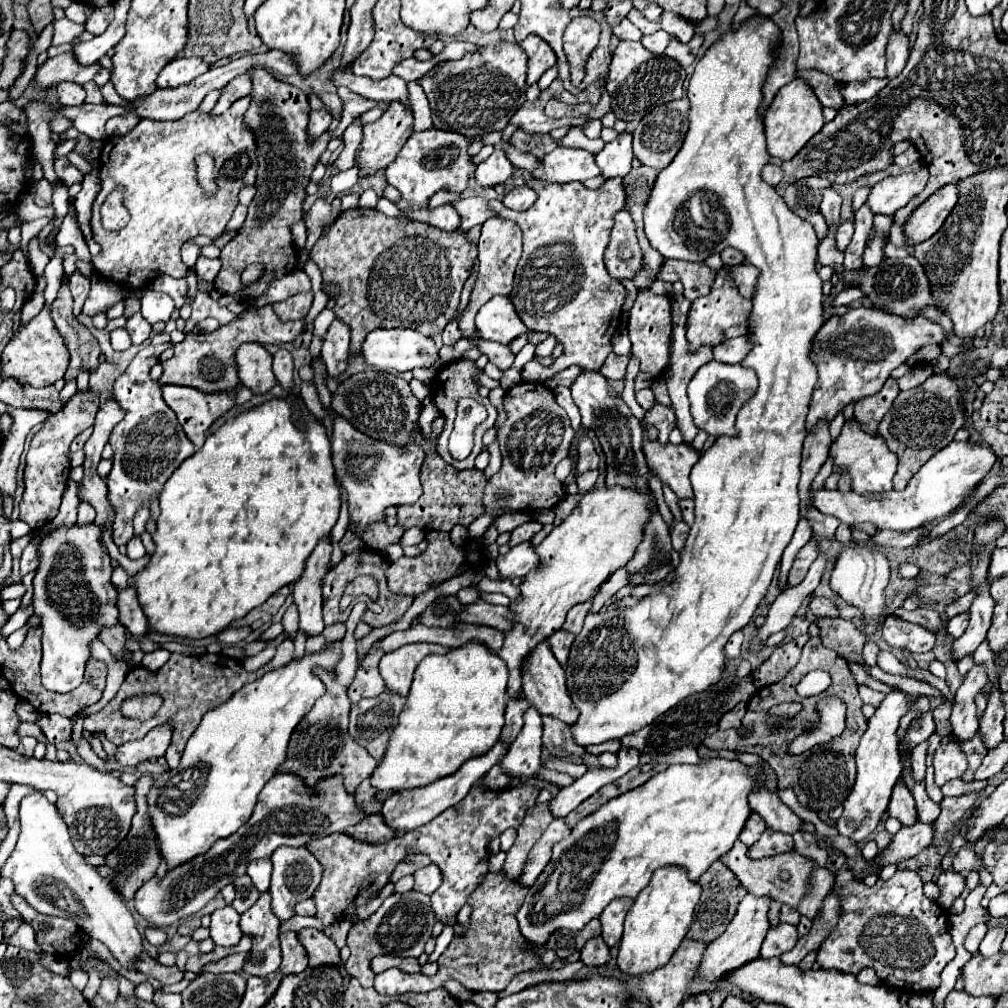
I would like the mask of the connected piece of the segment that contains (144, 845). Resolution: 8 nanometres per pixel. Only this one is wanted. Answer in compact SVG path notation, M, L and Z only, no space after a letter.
M144 775L140 777L140 781L136 783L136 815L132 819L132 829L130 829L130 835L128 839L124 839L116 851L112 851L106 861L108 861L108 867L112 867L118 875L114 881L114 885L118 887L118 891L122 893L124 899L132 899L134 893L154 877L158 865L160 865L160 853L158 853L158 845L156 845L156 839L154 839L154 831L150 827L150 821L148 821L148 815L146 815L146 809L148 809L148 803L146 803L146 793L150 791L150 783L152 783L152 777L150 775Z

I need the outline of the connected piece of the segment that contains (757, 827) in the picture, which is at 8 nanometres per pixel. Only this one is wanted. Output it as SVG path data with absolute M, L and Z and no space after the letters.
M752 813L752 815L748 817L742 833L740 833L740 841L742 841L746 847L750 847L750 845L754 845L754 843L760 839L760 835L762 835L764 829L766 829L766 823L762 823L762 817Z

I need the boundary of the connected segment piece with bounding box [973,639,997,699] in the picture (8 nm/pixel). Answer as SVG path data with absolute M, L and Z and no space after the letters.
M985 639L973 654L974 663L983 664L987 669L987 674L990 681L982 690L982 693L986 696L987 699L989 699L992 687L997 681L997 673L994 664L993 653L988 646L988 641Z

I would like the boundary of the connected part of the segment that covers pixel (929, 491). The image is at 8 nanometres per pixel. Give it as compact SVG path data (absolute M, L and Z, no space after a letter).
M952 441L948 447L938 451L908 483L904 491L890 491L886 495L858 495L854 491L828 491L820 489L812 495L814 507L824 513L840 519L846 525L874 523L878 529L914 529L922 527L924 521L940 521L966 499L966 495L982 483L986 473L996 465L1000 457L984 443L972 441Z

